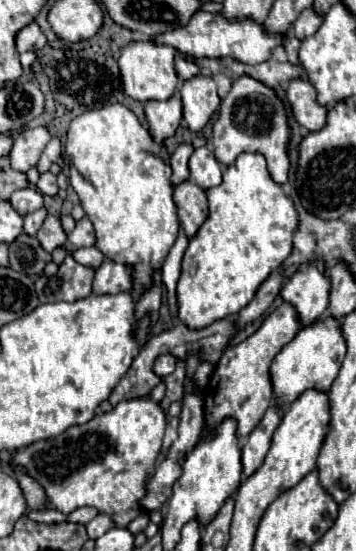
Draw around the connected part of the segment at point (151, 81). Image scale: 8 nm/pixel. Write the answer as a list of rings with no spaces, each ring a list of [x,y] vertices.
[[[140,40],[140,42],[128,42],[122,48],[120,54],[120,74],[122,74],[122,86],[124,92],[140,102],[146,100],[168,100],[174,94],[176,88],[176,70],[174,70],[174,54],[176,48],[156,44],[154,40]]]

